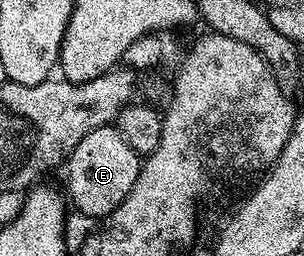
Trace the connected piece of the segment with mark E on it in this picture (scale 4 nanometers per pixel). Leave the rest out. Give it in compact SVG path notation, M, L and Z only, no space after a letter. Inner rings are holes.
M115 126L99 127L86 133L86 137L78 141L74 153L66 164L68 170L66 195L71 206L73 203L72 207L77 212L86 214L95 221L107 220L108 216L114 213L114 209L118 209L118 205L126 201L130 189L134 189L134 181L138 181L141 162L141 156L137 155L134 149L130 149L130 145Z

